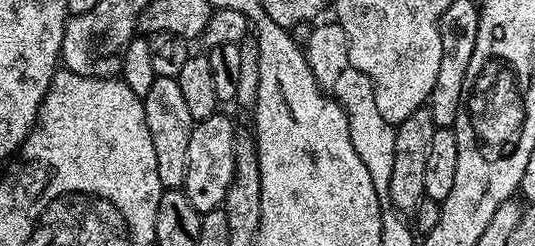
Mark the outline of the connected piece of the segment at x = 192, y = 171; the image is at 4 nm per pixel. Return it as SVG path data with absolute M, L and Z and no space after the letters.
M221 111L213 112L208 118L195 123L192 134L188 138L188 174L184 189L188 202L196 206L200 213L211 212L222 207L228 194L228 186L232 186L232 178L236 170L236 150L234 137L236 129L228 117Z

